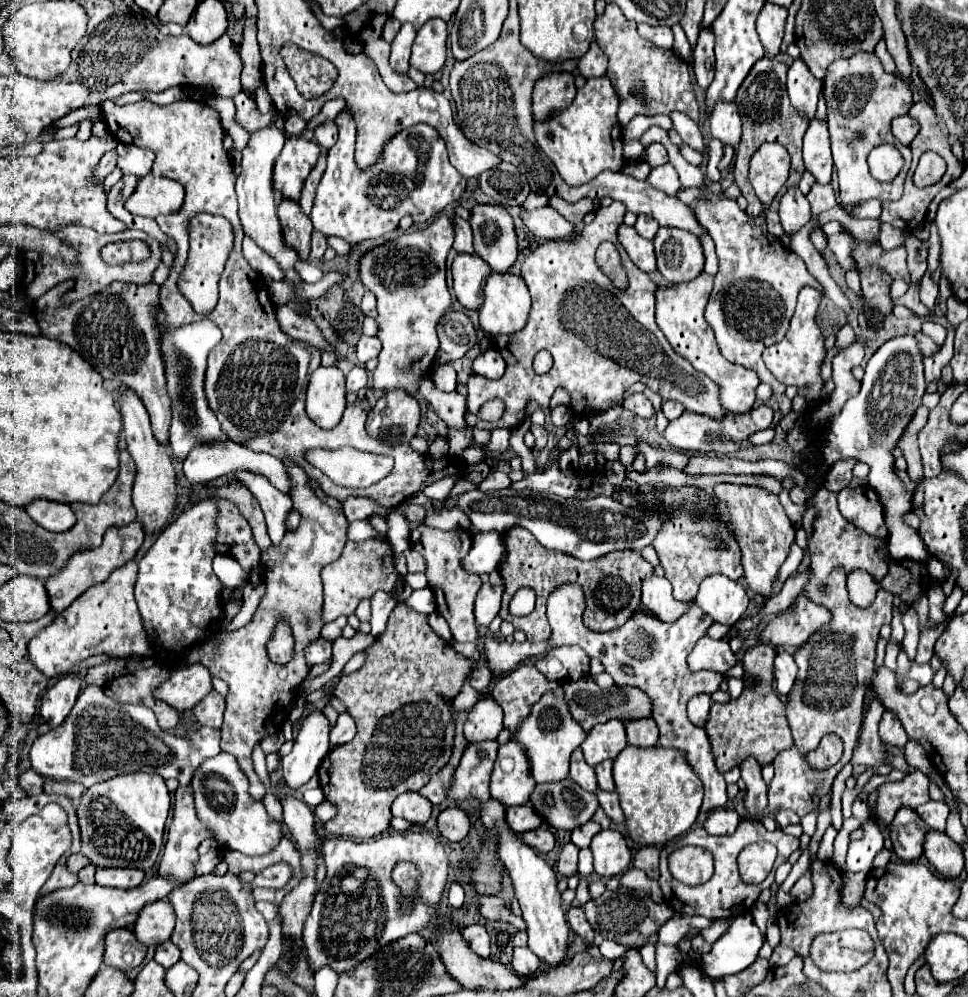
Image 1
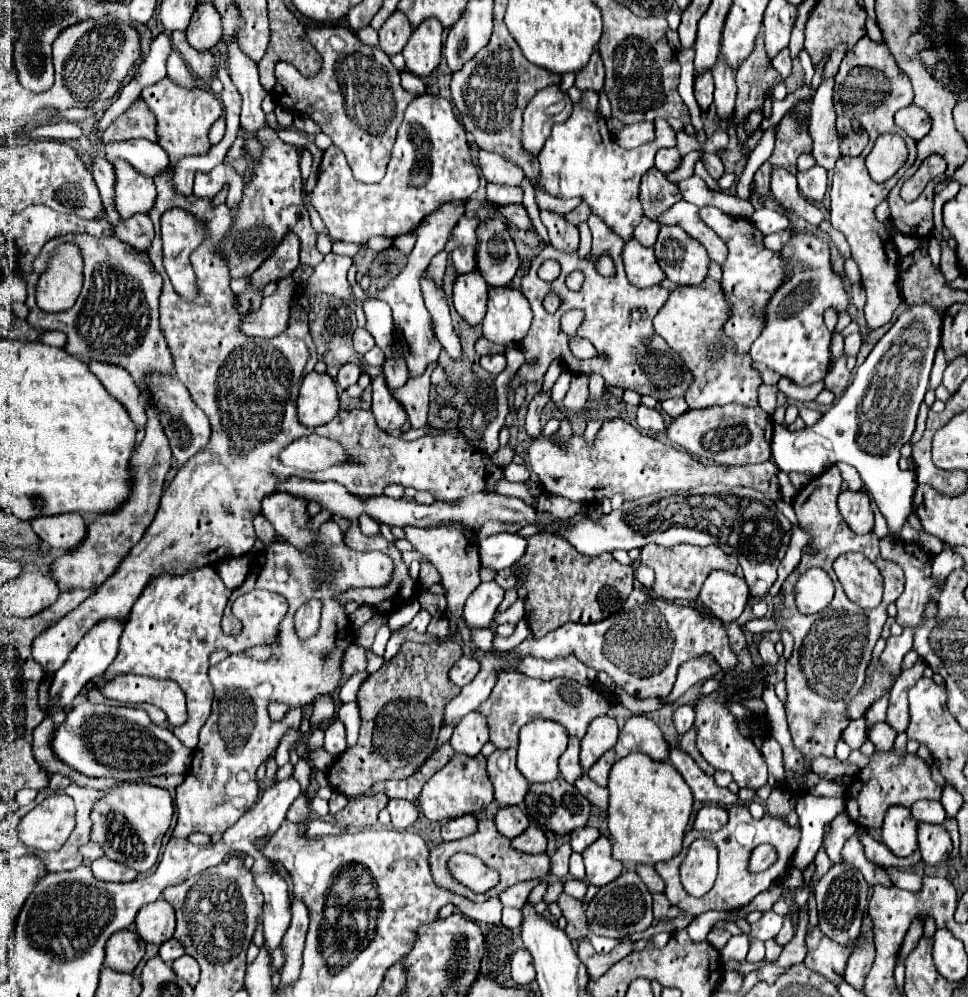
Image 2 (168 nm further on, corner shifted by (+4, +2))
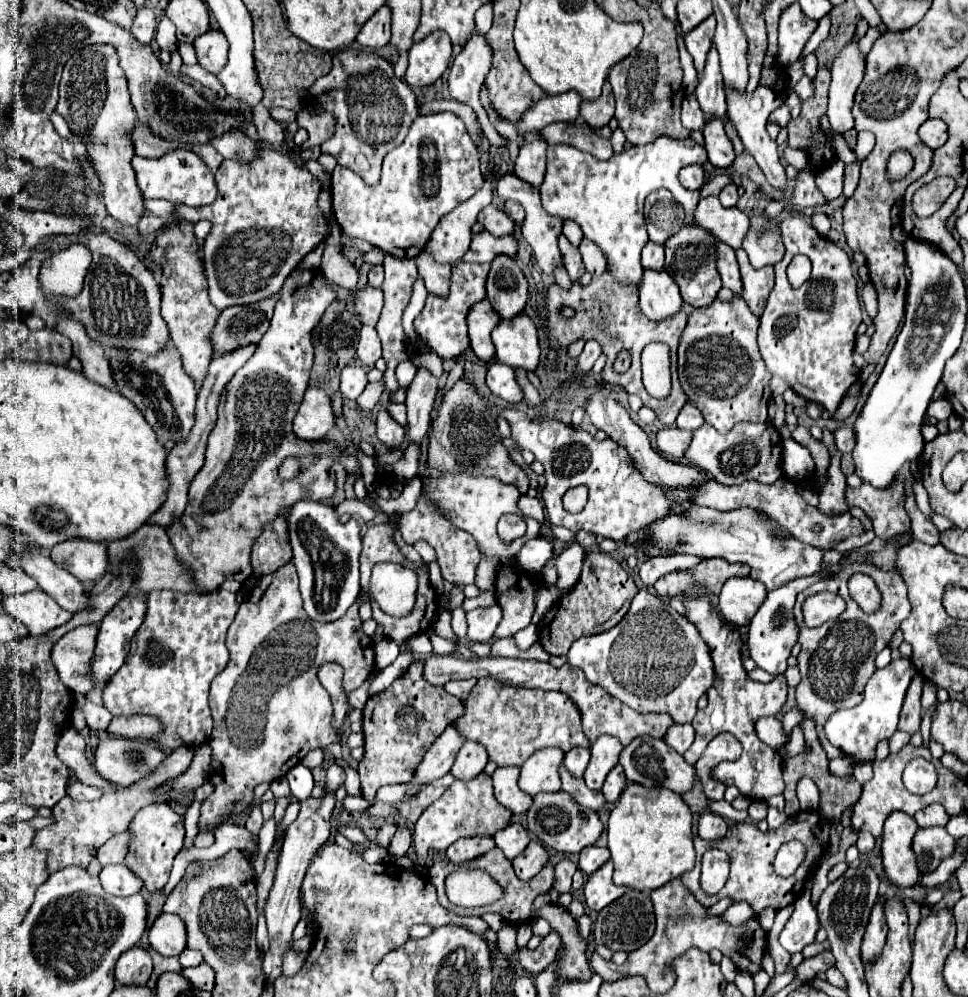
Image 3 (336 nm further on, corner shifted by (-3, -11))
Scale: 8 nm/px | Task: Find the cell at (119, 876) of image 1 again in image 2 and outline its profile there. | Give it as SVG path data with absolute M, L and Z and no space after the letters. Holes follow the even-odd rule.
M100 857L96 861L92 861L92 871L96 879L104 879L104 881L134 881L138 877L138 873L122 863L116 863L108 857Z

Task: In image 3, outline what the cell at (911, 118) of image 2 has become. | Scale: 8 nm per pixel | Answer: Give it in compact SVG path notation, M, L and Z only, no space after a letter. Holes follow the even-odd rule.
M925 120L923 126L919 128L919 138L923 144L931 150L941 148L947 142L947 126L943 120Z

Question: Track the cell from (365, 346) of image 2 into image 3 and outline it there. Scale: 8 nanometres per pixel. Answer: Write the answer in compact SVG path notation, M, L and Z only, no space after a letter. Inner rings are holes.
M363 326L359 334L359 346L357 356L365 366L375 366L375 362L381 358L381 342L377 336L377 330L373 326Z

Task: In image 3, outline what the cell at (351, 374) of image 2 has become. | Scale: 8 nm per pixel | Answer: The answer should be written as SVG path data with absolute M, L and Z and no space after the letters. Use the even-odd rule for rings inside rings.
M345 366L341 372L341 394L349 400L357 400L357 396L367 386L367 372L361 366Z

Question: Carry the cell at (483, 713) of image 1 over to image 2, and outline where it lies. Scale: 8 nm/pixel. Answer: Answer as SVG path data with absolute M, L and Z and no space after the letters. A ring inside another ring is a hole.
M472 711L468 713L468 717L464 717L464 721L460 721L460 725L456 725L450 745L456 753L476 757L486 741L488 741L488 725L484 717L480 717L480 713Z

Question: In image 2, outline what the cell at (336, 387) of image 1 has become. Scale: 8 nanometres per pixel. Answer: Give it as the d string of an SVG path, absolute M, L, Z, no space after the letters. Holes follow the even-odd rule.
M316 371L308 373L300 385L300 395L296 401L298 419L306 427L318 427L330 423L338 413L336 383L330 375L320 375Z

